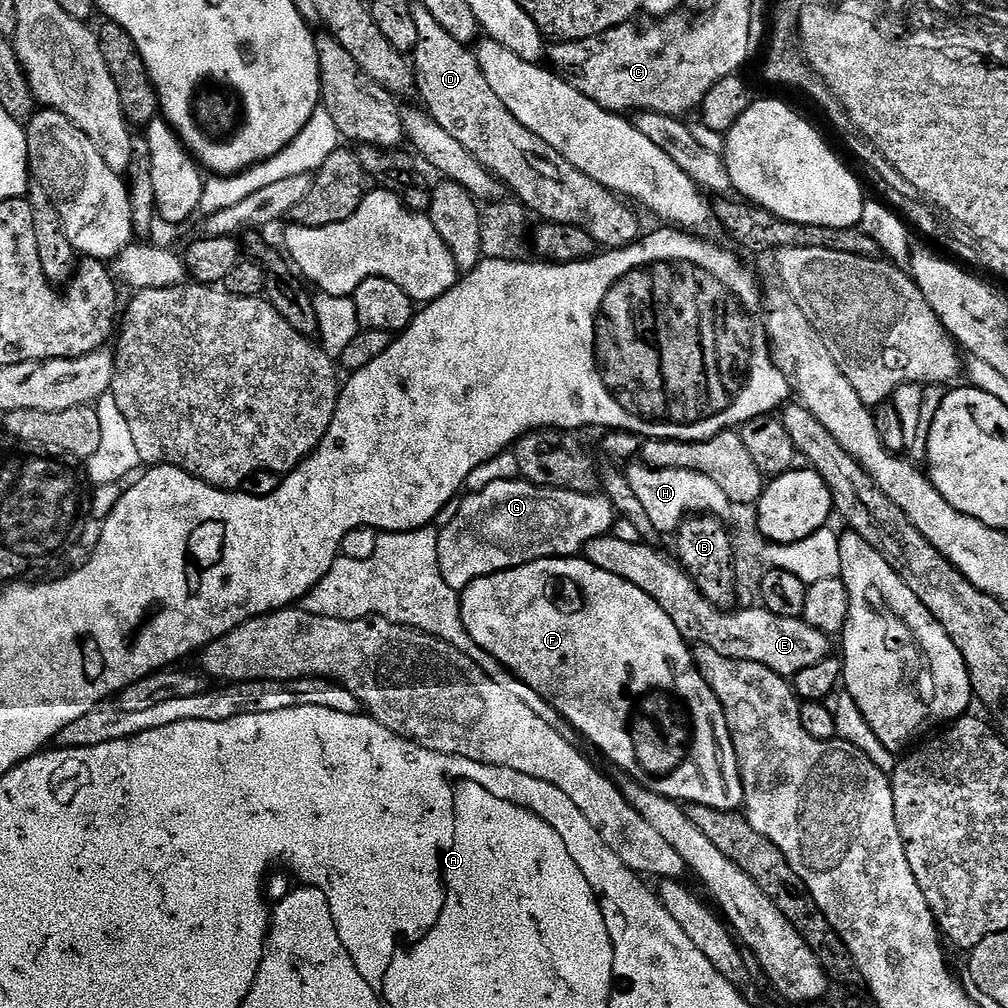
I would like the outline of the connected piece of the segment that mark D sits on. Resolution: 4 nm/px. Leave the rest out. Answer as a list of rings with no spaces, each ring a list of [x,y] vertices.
[[[423,7],[415,9],[414,14],[418,46],[412,53],[413,71],[416,73],[417,93],[422,96],[426,104],[425,109],[433,120],[442,126],[449,136],[456,138],[486,171],[492,172],[530,213],[540,215],[541,221],[578,226],[578,230],[586,230],[586,234],[590,234],[590,238],[594,238],[597,245],[608,250],[624,248],[639,240],[642,235],[640,220],[627,208],[628,204],[615,192],[604,188],[594,178],[578,170],[577,166],[571,165],[558,150],[547,145],[537,134],[522,126],[491,90],[486,76],[479,68],[479,62],[476,61],[476,53],[469,45],[452,38]]]

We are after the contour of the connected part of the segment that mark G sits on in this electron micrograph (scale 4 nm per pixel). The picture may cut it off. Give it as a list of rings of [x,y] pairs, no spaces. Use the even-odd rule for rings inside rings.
[[[523,478],[496,480],[481,492],[465,495],[460,500],[460,509],[454,522],[439,529],[438,566],[442,570],[442,578],[446,578],[446,586],[459,594],[478,578],[486,578],[490,574],[505,572],[535,560],[551,560],[553,556],[579,557],[585,546],[594,542],[594,538],[609,535],[613,531],[612,523],[617,520],[617,512],[603,494],[545,488]]]

